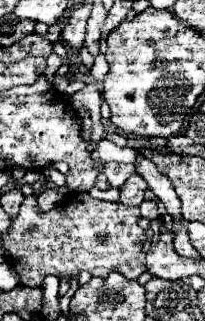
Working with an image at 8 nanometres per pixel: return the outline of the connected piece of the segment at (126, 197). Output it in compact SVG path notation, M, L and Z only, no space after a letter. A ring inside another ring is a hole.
M132 174L124 182L124 186L120 186L118 202L126 206L140 206L144 200L144 190L146 190L146 182L138 174Z

